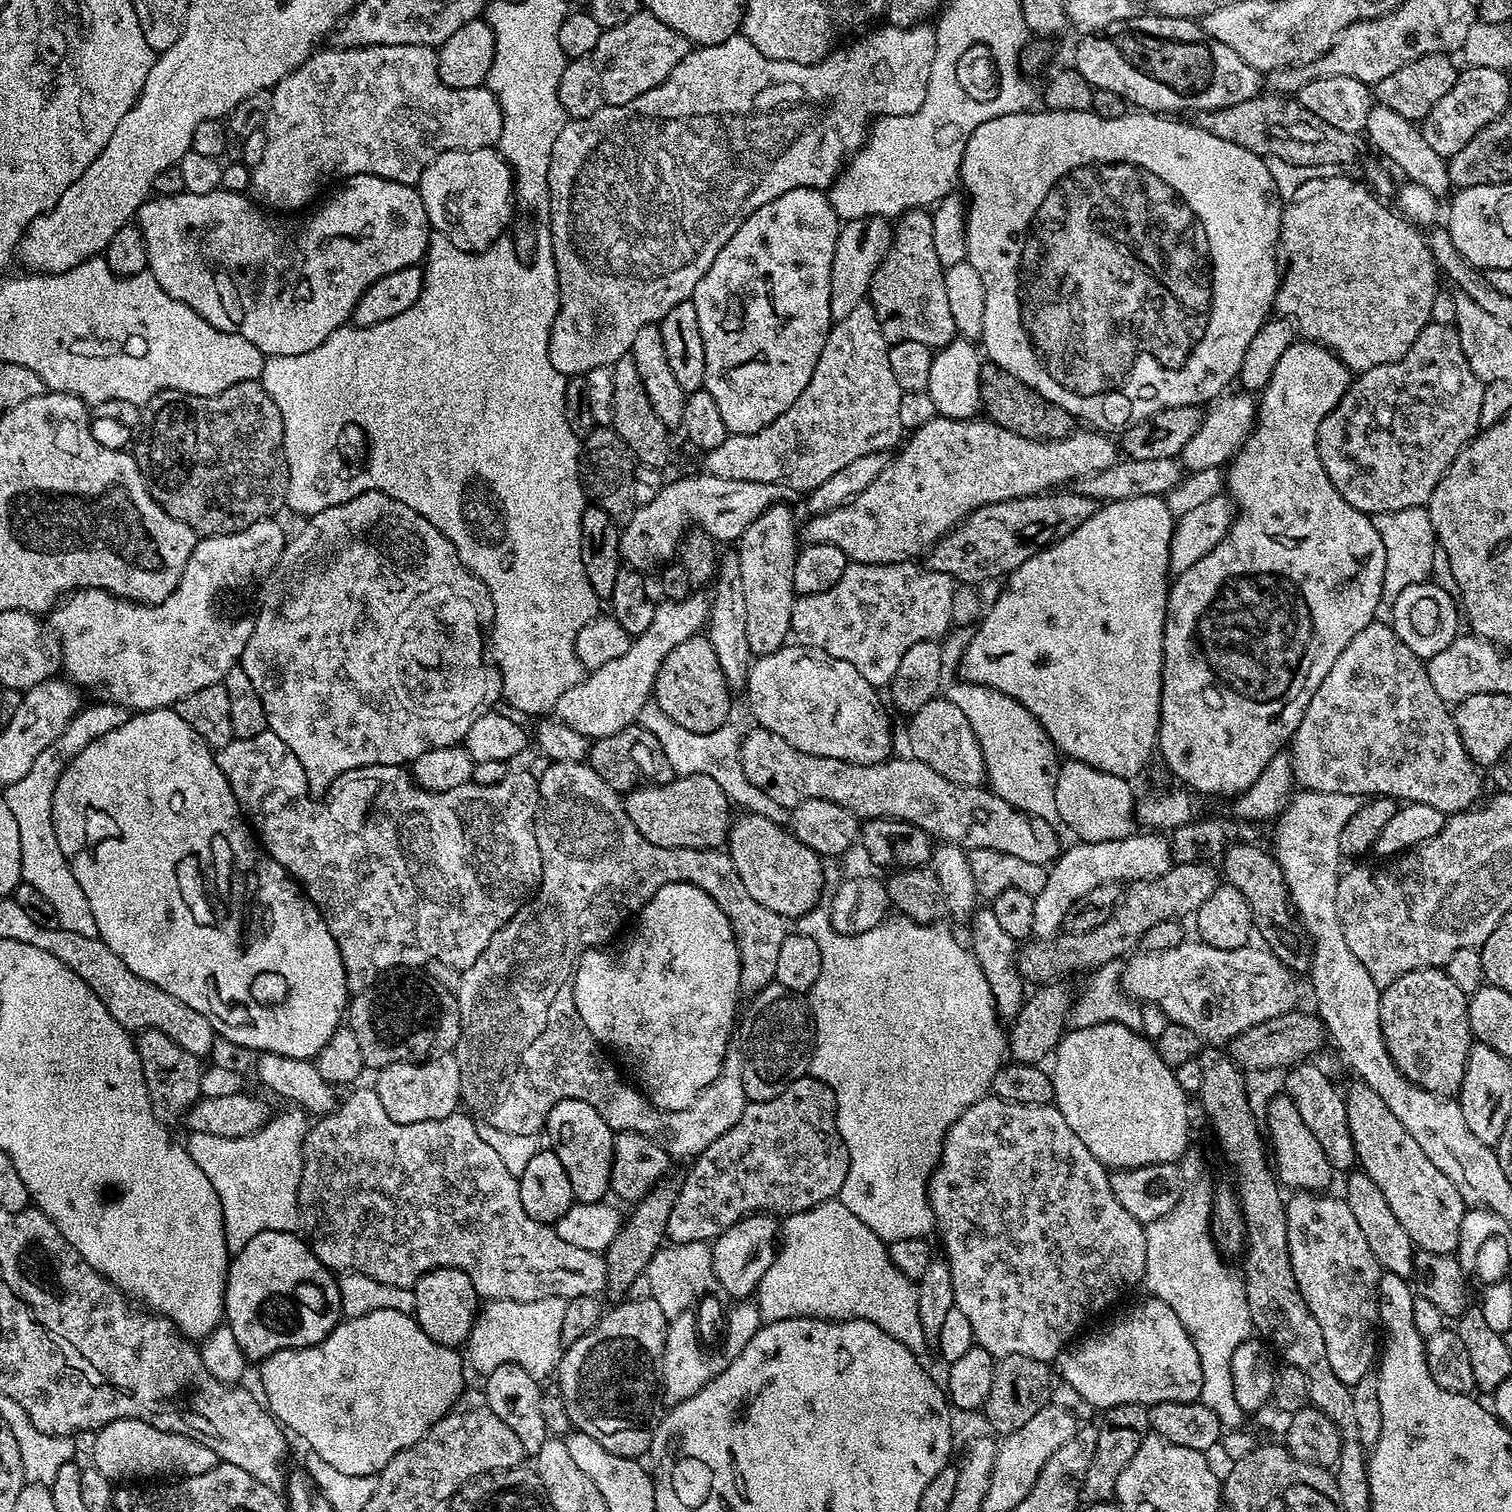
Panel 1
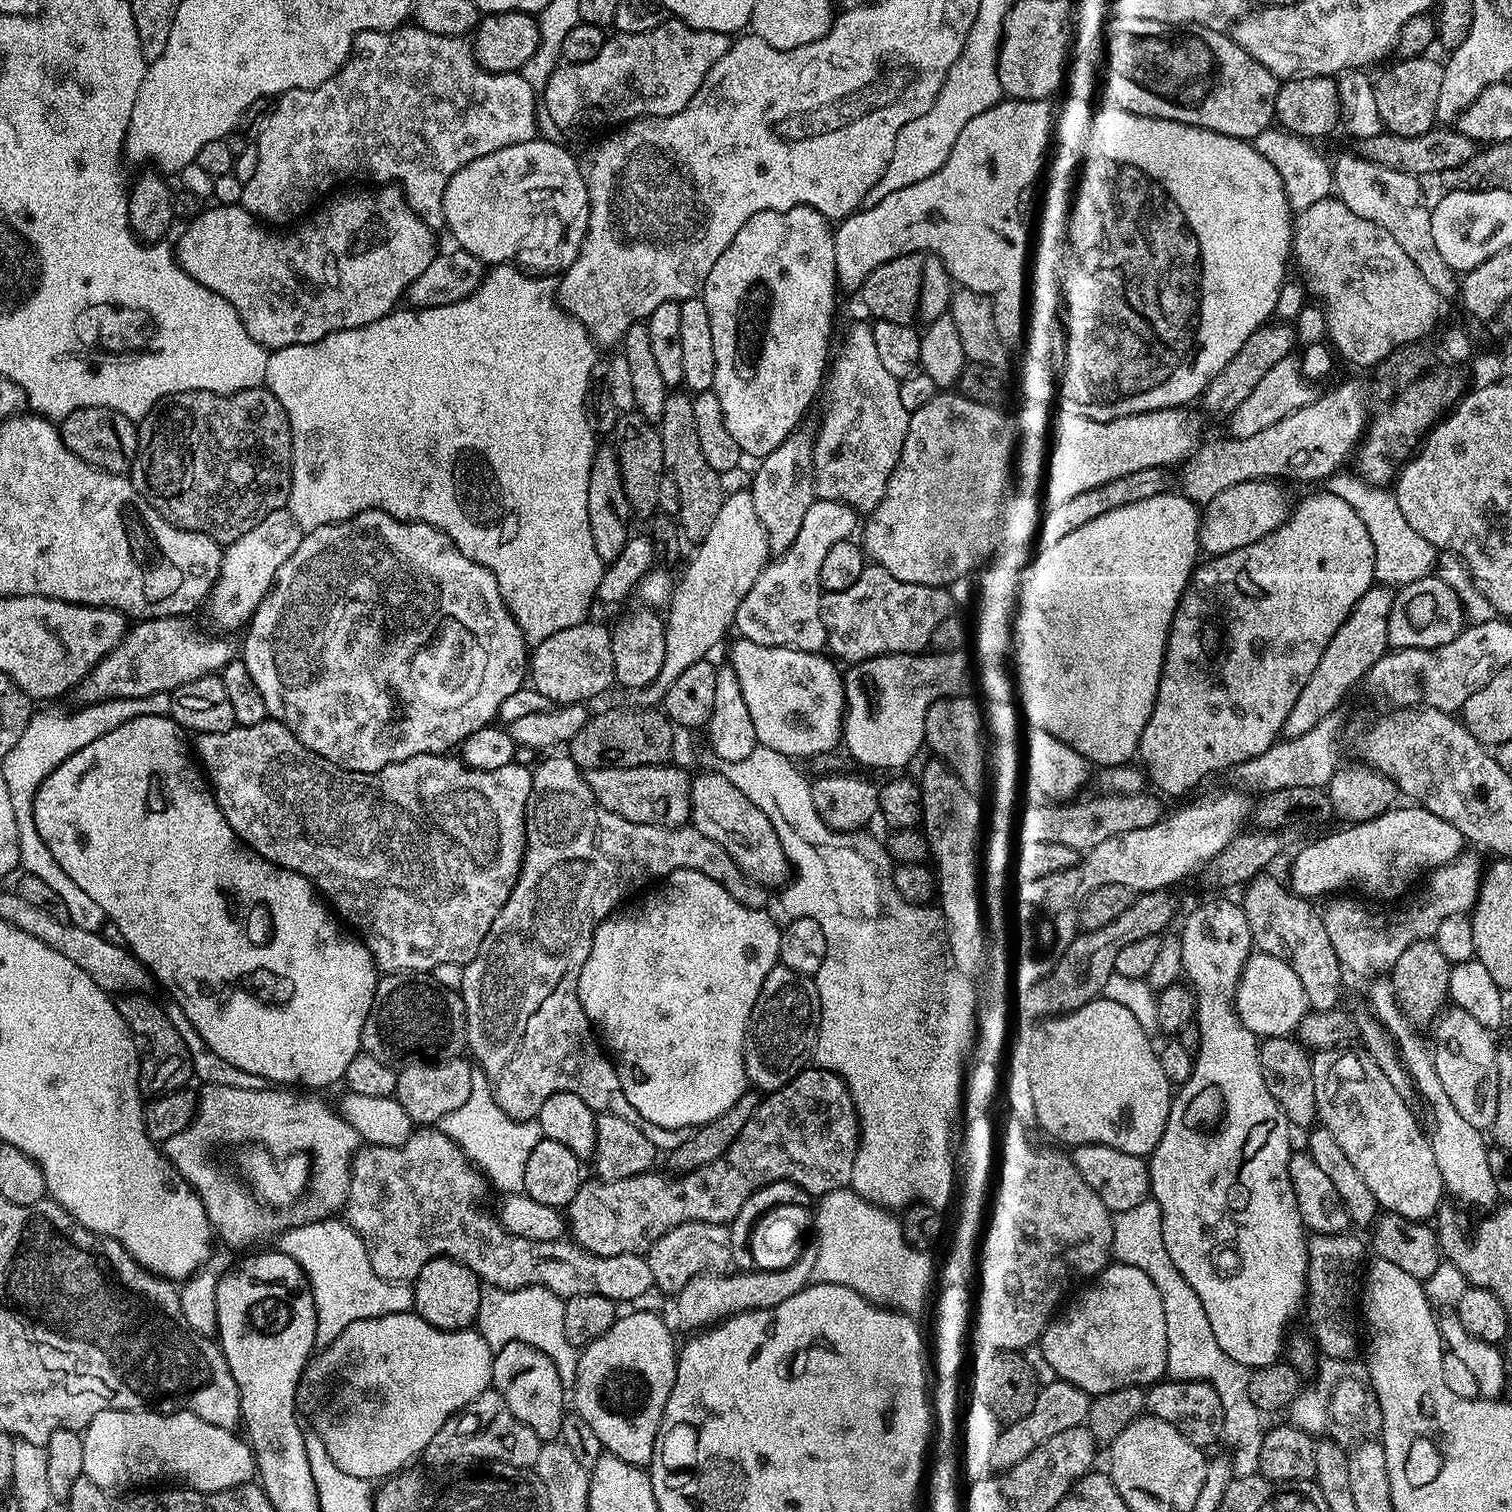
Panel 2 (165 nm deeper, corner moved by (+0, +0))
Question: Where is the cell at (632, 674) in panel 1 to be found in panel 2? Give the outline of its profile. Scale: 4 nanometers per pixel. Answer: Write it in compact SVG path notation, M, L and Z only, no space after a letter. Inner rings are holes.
M729 491L722 502L722 510L714 517L710 530L703 540L695 545L696 553L688 569L675 581L672 599L666 605L664 620L666 656L662 668L652 684L639 689L639 703L656 706L663 701L666 690L674 686L674 678L682 670L694 666L694 662L705 659L708 651L733 627L736 611L746 598L746 590L754 586L754 578L764 569L770 559L766 530L754 514L751 491Z

